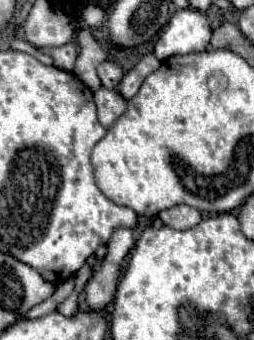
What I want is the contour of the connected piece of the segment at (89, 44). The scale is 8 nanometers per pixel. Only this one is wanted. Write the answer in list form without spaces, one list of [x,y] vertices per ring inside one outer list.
[[[80,28],[80,54],[76,58],[72,74],[78,76],[90,90],[94,90],[94,70],[100,62],[108,58],[108,50],[98,44],[98,40],[88,32]]]

